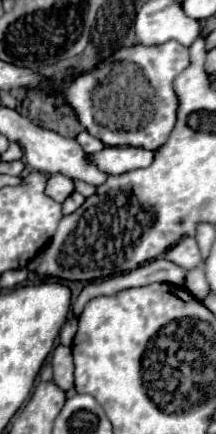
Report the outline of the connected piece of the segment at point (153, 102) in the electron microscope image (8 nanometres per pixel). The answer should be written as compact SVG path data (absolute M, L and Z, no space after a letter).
M173 40L155 48L143 48L141 44L121 48L117 54L113 54L113 58L95 68L99 70L95 72L95 84L91 84L91 72L69 82L65 86L67 102L75 108L79 122L87 128L87 132L103 140L105 146L141 146L147 150L159 150L175 126L177 100L173 92L173 78L187 68L187 64L187 48L175 44Z

